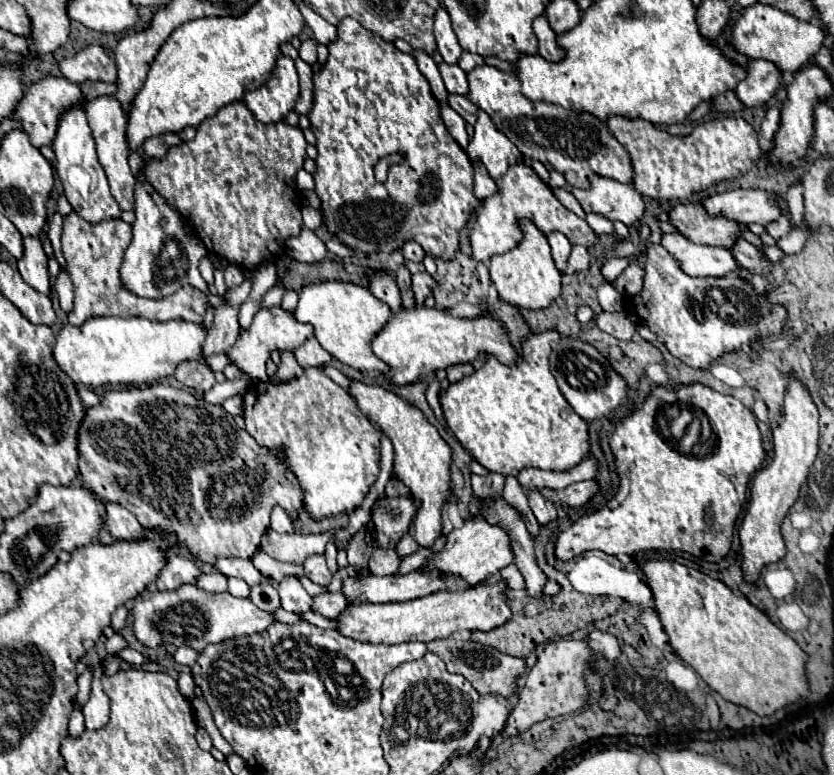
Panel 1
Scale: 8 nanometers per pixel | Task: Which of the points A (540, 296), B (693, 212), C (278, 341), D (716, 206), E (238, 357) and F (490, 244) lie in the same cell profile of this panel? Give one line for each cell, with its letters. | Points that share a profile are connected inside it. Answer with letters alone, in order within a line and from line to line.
A
B
C E
D
F

